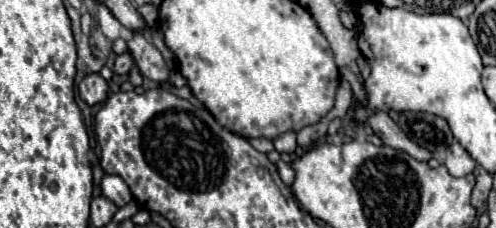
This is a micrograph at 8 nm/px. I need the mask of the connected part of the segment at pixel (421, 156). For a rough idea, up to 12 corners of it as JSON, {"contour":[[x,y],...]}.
{"contour":[[385,111],[367,123],[385,145],[429,161],[431,153],[409,141]]}

